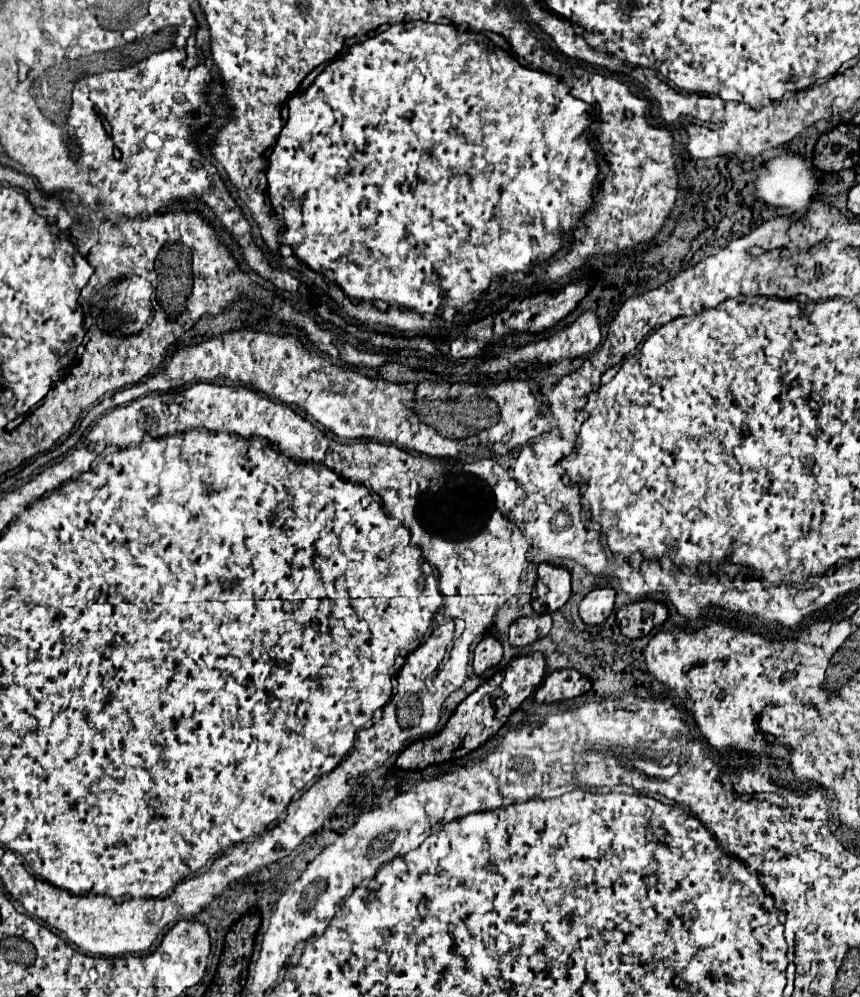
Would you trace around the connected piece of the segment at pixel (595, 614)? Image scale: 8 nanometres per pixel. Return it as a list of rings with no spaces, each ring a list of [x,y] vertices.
[[[598,584],[596,588],[592,588],[580,602],[580,618],[590,624],[590,626],[596,626],[596,624],[602,624],[612,608],[614,608],[614,596],[616,596],[616,590],[608,584]]]

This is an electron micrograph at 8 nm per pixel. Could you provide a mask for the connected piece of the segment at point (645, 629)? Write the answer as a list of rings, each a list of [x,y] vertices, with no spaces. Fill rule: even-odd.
[[[638,600],[626,604],[616,612],[618,626],[628,638],[642,638],[650,634],[650,630],[660,628],[668,618],[668,610],[662,602],[656,600]]]

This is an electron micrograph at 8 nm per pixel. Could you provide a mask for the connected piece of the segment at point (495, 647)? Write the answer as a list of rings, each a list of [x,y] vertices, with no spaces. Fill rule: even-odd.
[[[486,636],[476,648],[474,648],[474,672],[482,676],[488,668],[494,668],[502,660],[502,646],[494,636]]]

